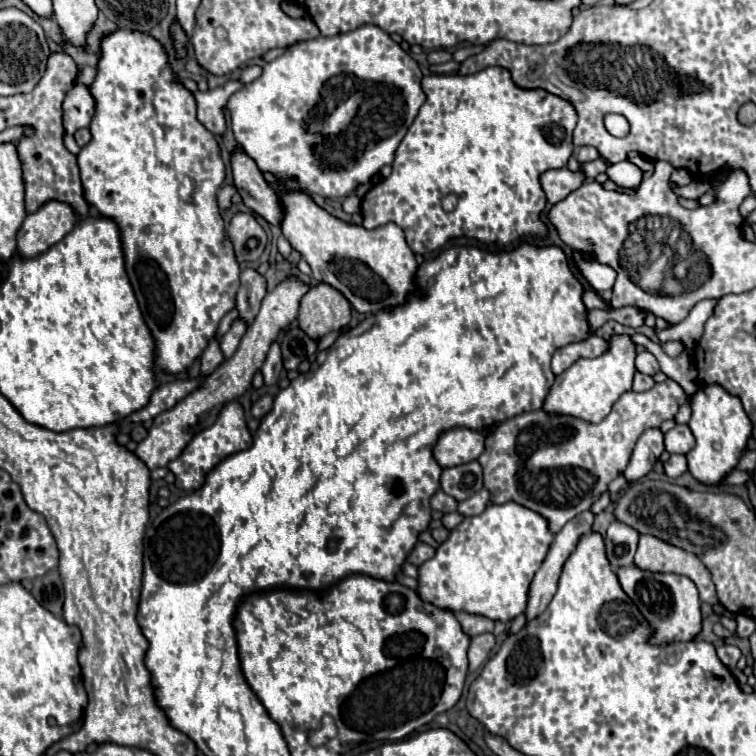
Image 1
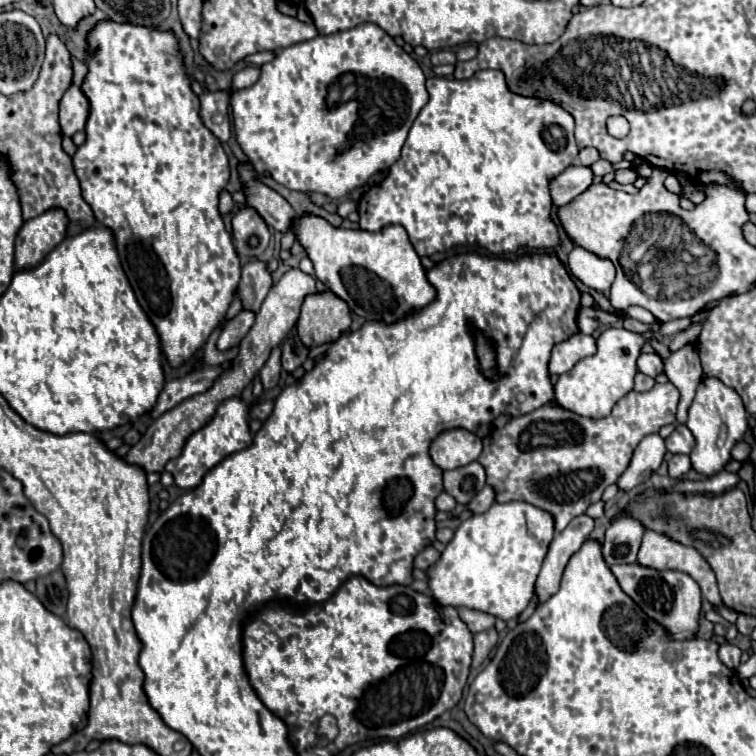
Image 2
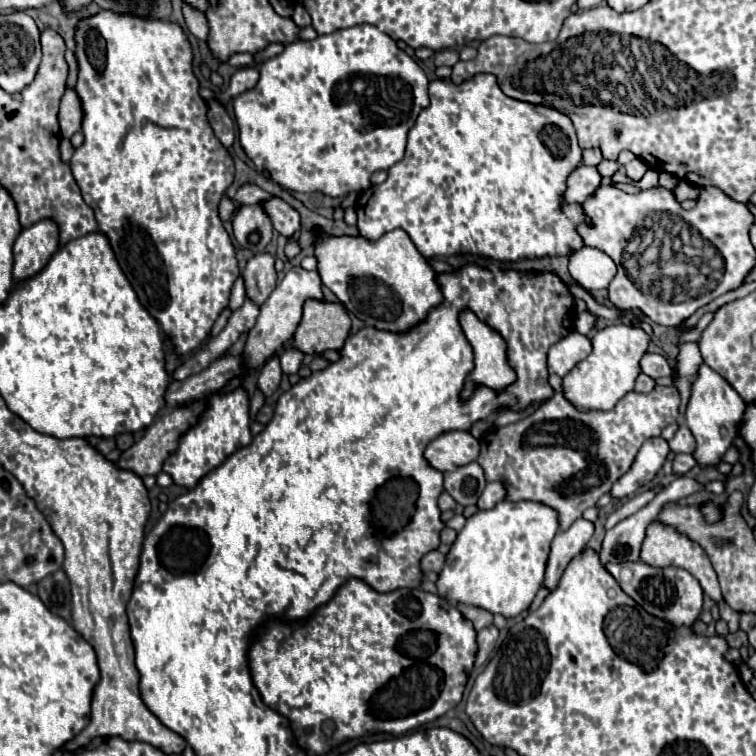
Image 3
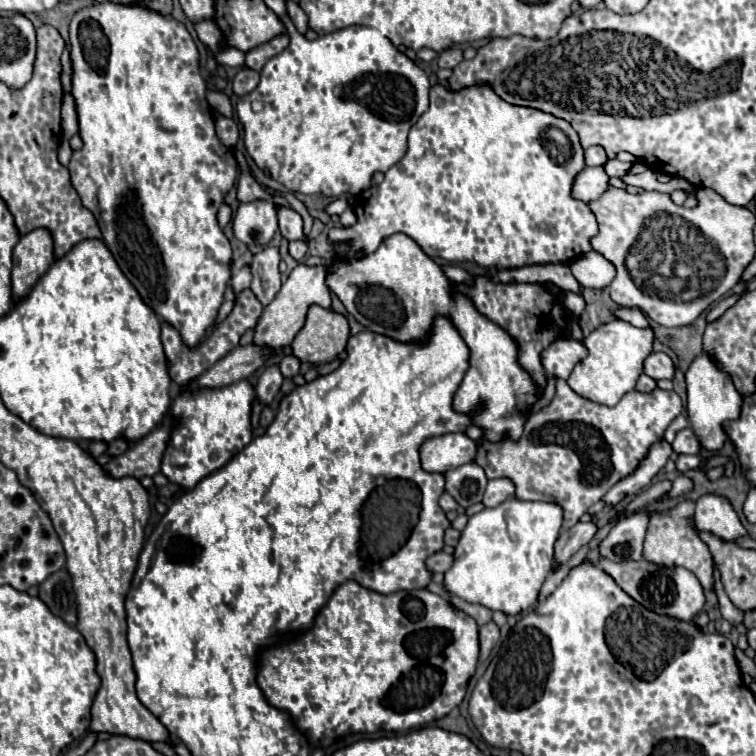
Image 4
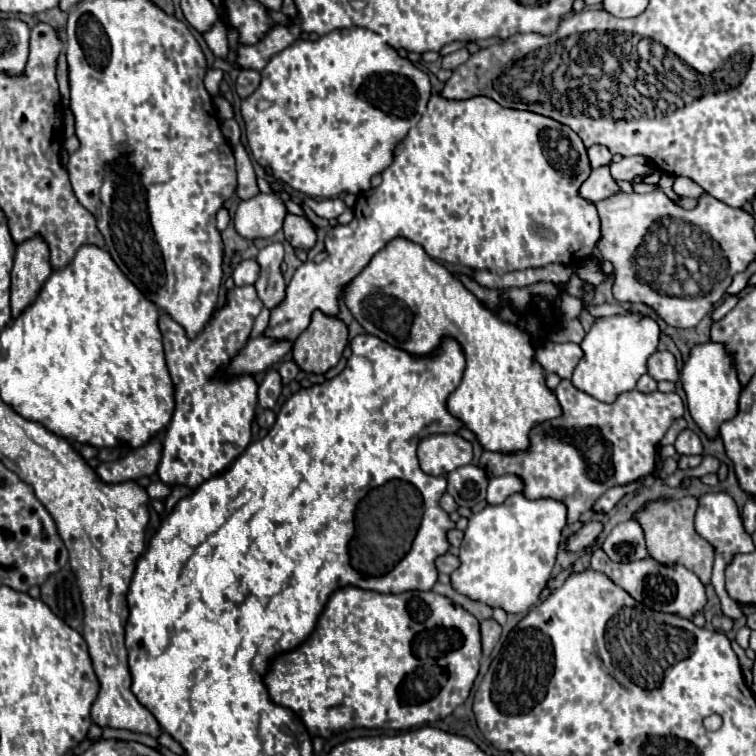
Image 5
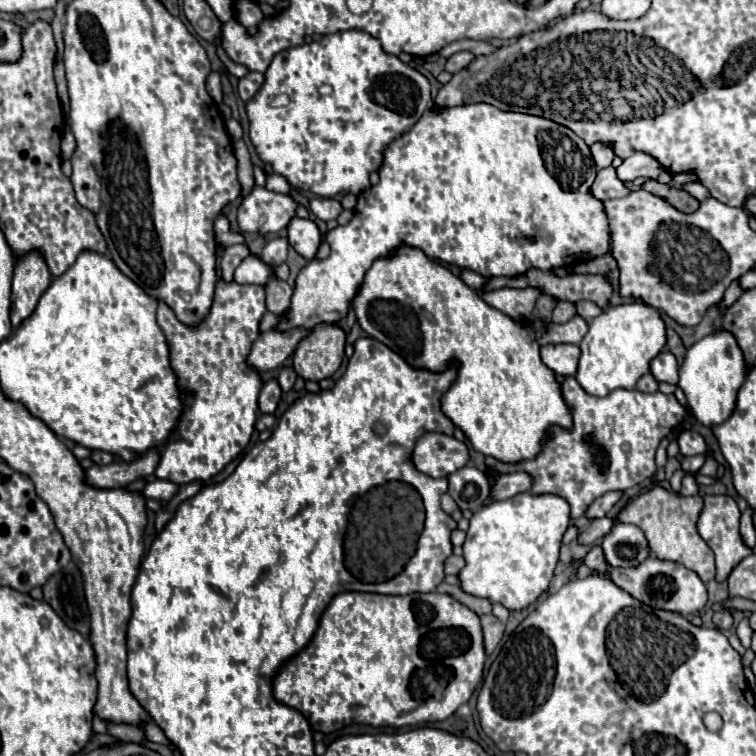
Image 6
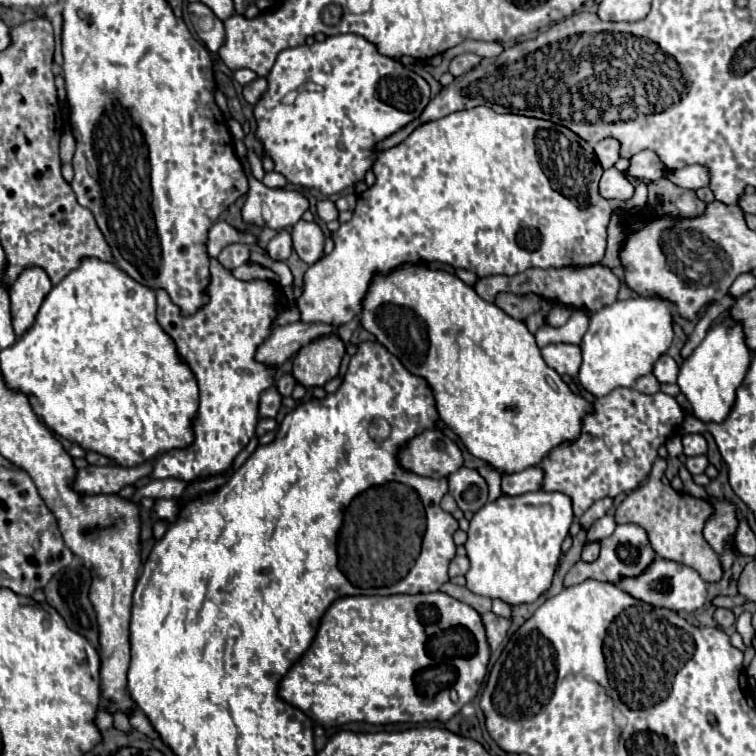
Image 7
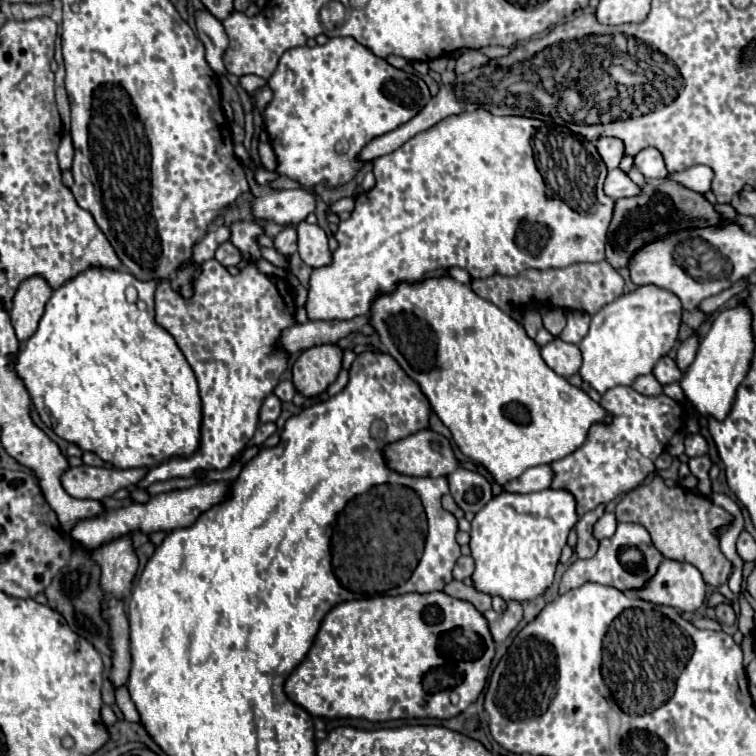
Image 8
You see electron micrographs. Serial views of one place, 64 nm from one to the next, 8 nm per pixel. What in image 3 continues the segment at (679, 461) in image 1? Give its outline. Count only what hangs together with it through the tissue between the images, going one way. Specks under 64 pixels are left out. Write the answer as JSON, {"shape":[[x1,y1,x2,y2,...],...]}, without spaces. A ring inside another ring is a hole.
{"shape":[[678,454,676,458,674,458,674,462,672,462,672,472,676,474,676,476,682,476,682,474,686,474,690,468,694,468,696,466,696,460,690,456,690,454]]}

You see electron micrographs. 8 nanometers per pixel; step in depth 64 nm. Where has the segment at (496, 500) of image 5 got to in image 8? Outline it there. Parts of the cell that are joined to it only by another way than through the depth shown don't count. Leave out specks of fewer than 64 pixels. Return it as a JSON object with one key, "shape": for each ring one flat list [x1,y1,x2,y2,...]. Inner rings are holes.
{"shape":[[534,466,532,470,526,470,520,478,506,482,506,492,524,494,524,492,538,492,550,488,552,482,552,468,550,466]]}

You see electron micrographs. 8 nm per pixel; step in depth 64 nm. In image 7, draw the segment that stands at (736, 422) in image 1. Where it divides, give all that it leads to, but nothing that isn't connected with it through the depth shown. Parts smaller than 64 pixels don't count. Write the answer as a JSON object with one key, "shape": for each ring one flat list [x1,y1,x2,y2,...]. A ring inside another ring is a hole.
{"shape":[[724,318,722,324,712,326,704,336,704,340,684,360,678,374,678,386,682,394,688,398,688,402,692,404,694,416,704,424,722,422,734,406,736,390,742,384,748,366,750,366,750,350,744,342,740,324,732,322,730,318]]}

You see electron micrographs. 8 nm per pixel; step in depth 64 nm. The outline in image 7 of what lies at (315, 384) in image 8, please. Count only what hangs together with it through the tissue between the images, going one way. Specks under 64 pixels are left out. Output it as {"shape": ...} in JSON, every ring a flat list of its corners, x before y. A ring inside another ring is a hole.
{"shape":[[326,334,310,342,310,346,302,346,294,358,292,374,294,378,306,386,324,386,332,380,344,356,344,342,338,334]]}

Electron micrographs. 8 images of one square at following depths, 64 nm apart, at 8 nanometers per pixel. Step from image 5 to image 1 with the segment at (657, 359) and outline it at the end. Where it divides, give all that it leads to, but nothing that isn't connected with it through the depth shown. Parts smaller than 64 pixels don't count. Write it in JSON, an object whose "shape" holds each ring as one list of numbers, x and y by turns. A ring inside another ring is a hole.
{"shape":[[642,350,642,352,636,354,636,370,642,372,642,374,650,374,652,376,652,374,656,374,660,370,660,366,658,366,656,358,648,350]]}

